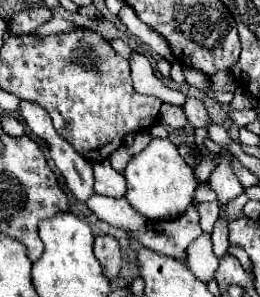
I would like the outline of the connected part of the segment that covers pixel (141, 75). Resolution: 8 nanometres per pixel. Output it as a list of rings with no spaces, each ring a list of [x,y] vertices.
[[[134,52],[132,58],[130,58],[130,66],[132,66],[132,80],[134,80],[134,88],[140,92],[140,94],[154,94],[158,96],[162,102],[168,102],[168,104],[174,104],[174,106],[184,106],[186,102],[186,96],[178,90],[172,90],[168,88],[160,78],[154,76],[154,70],[152,70],[152,64],[146,56]]]

